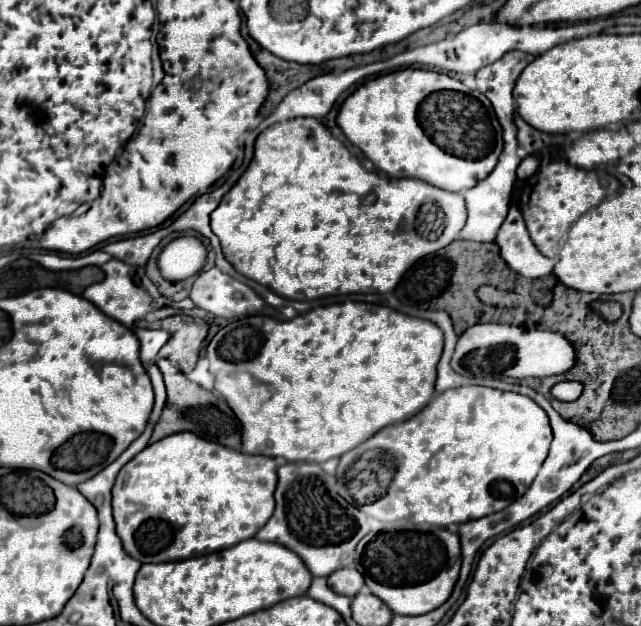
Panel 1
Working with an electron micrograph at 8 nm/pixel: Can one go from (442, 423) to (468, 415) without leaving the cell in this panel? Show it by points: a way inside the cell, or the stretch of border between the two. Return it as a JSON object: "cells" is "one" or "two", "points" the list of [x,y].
{"cells":"one","points":[[451,412]]}

